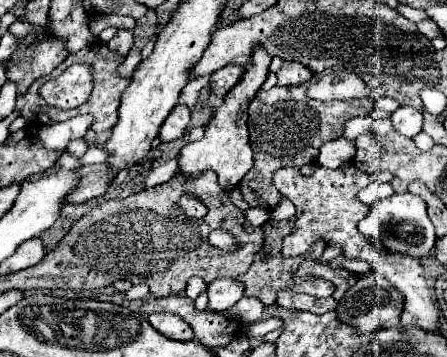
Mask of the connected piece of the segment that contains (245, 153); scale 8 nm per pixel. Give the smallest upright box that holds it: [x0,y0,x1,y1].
[178,48,270,189]

